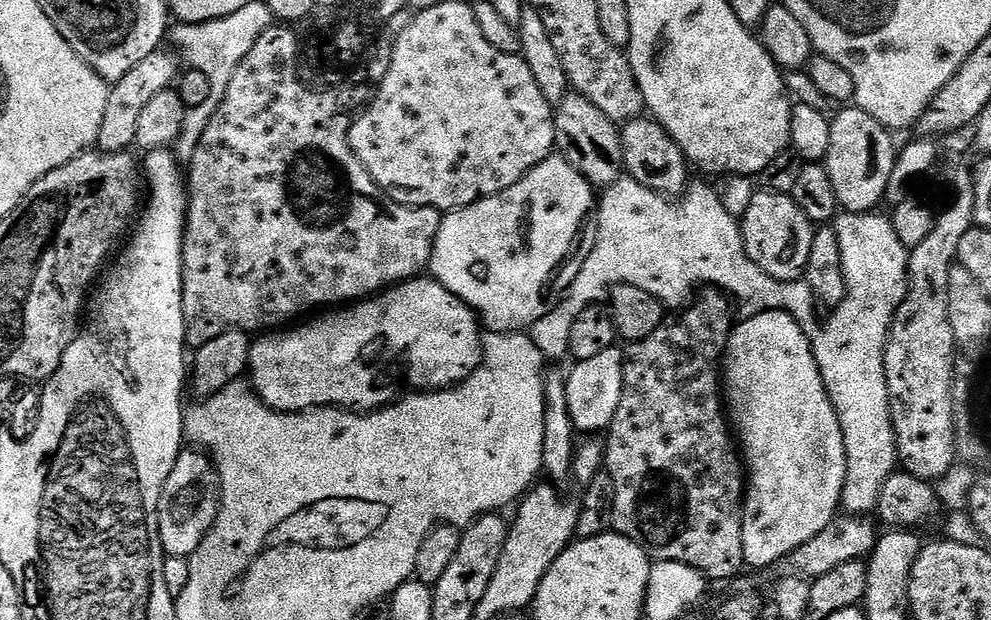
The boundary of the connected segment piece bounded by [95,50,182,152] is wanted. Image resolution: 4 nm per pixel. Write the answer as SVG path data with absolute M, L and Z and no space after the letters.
M158 50L150 54L138 66L132 67L122 79L115 81L108 89L106 111L102 113L102 126L98 126L98 138L95 147L101 152L126 152L136 143L138 117L142 110L162 90L175 85L181 71L182 61L175 51Z

